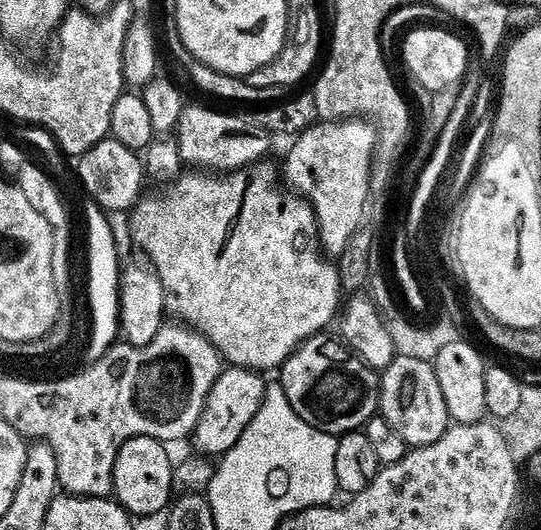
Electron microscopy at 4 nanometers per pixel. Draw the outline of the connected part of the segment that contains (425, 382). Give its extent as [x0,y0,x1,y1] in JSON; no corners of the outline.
[379,356,453,447]

